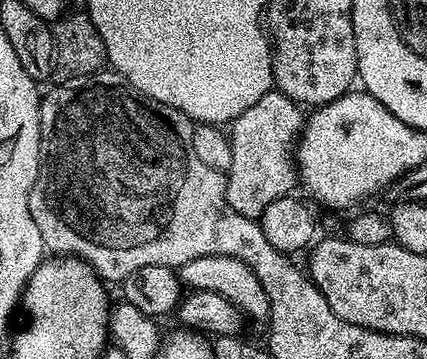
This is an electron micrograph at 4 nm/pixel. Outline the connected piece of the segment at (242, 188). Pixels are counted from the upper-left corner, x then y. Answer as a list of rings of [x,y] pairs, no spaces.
[[[275,90],[267,92],[250,110],[230,125],[232,157],[226,173],[226,196],[230,206],[246,218],[256,220],[277,198],[289,195],[298,184],[298,168],[294,163],[294,145],[304,130],[306,116],[301,105]]]

